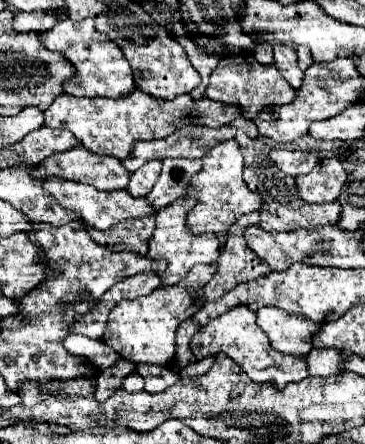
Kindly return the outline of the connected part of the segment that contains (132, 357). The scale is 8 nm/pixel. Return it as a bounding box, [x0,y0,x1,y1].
[103,264,215,366]

